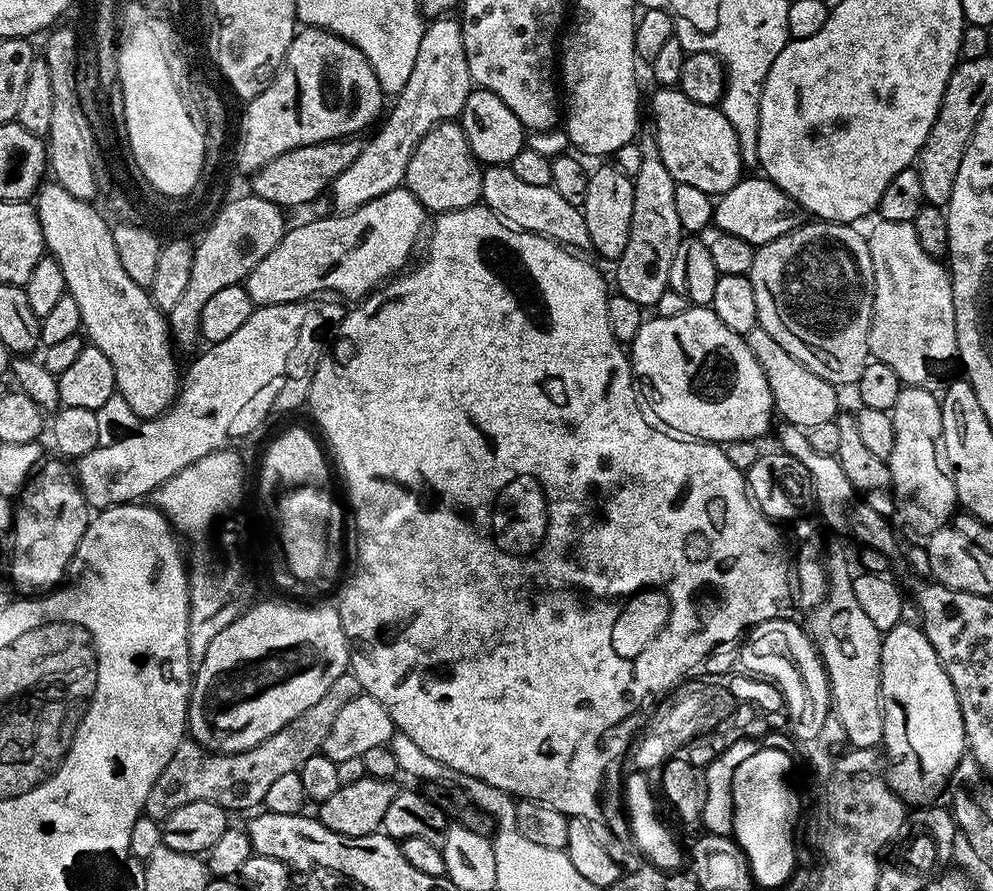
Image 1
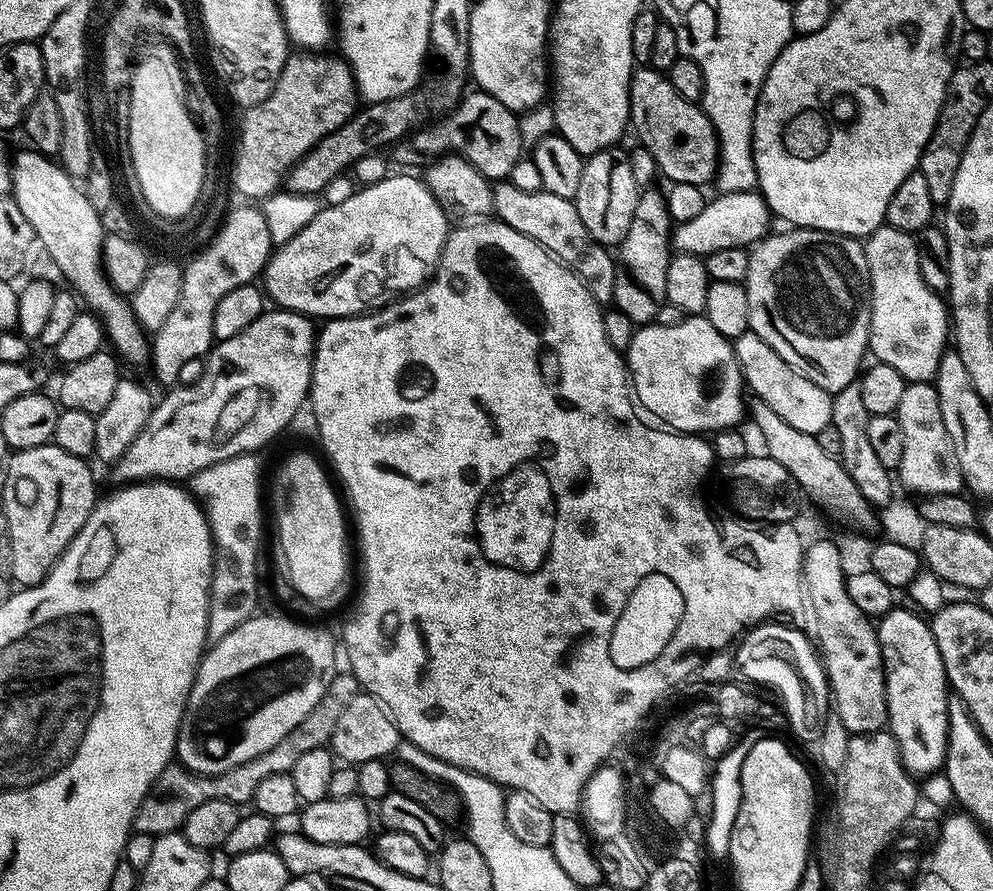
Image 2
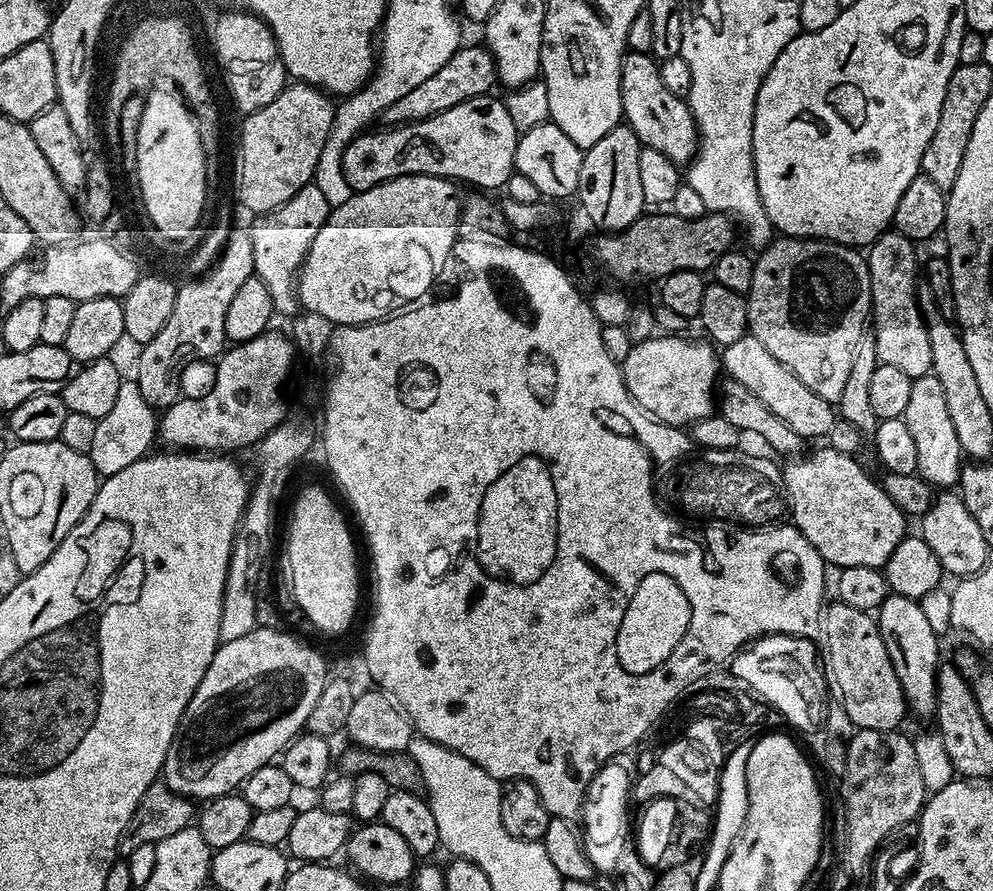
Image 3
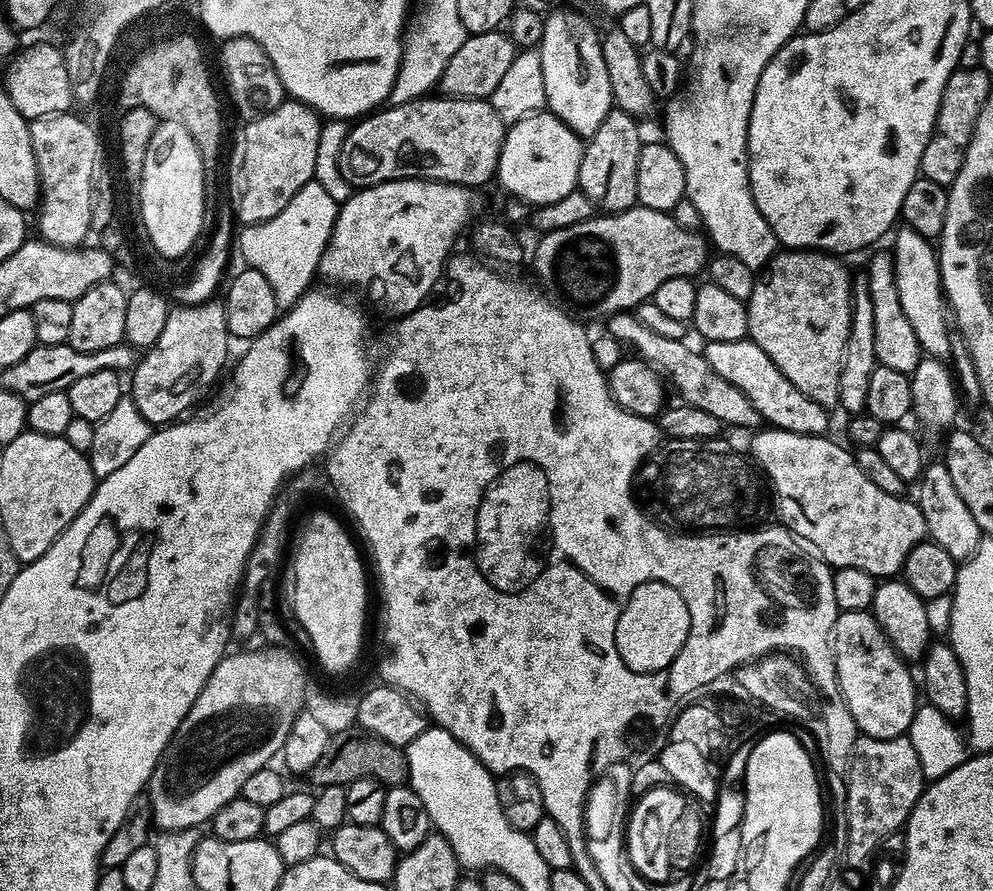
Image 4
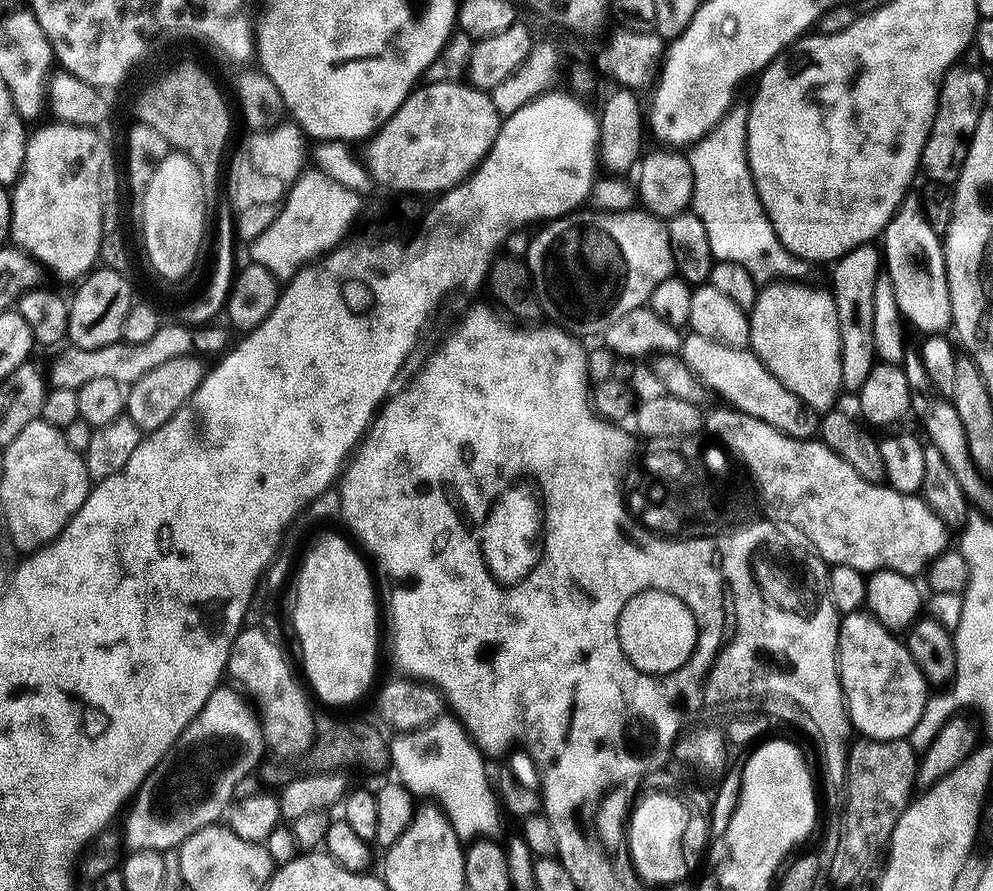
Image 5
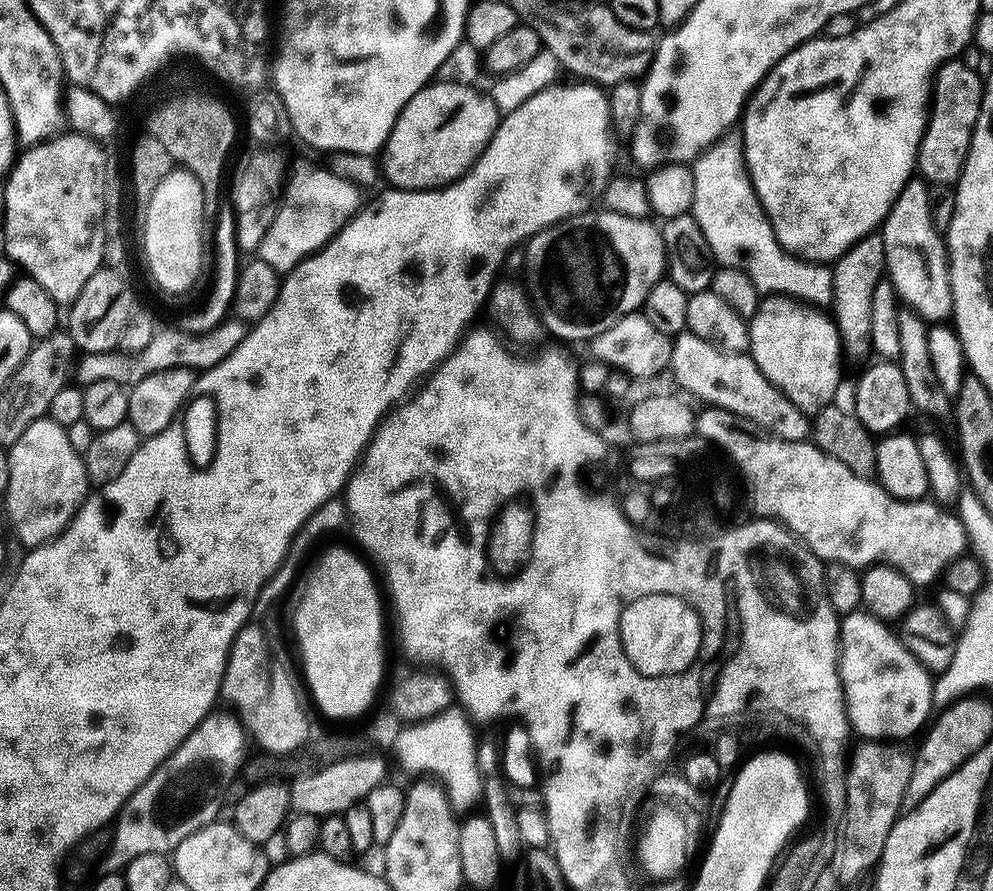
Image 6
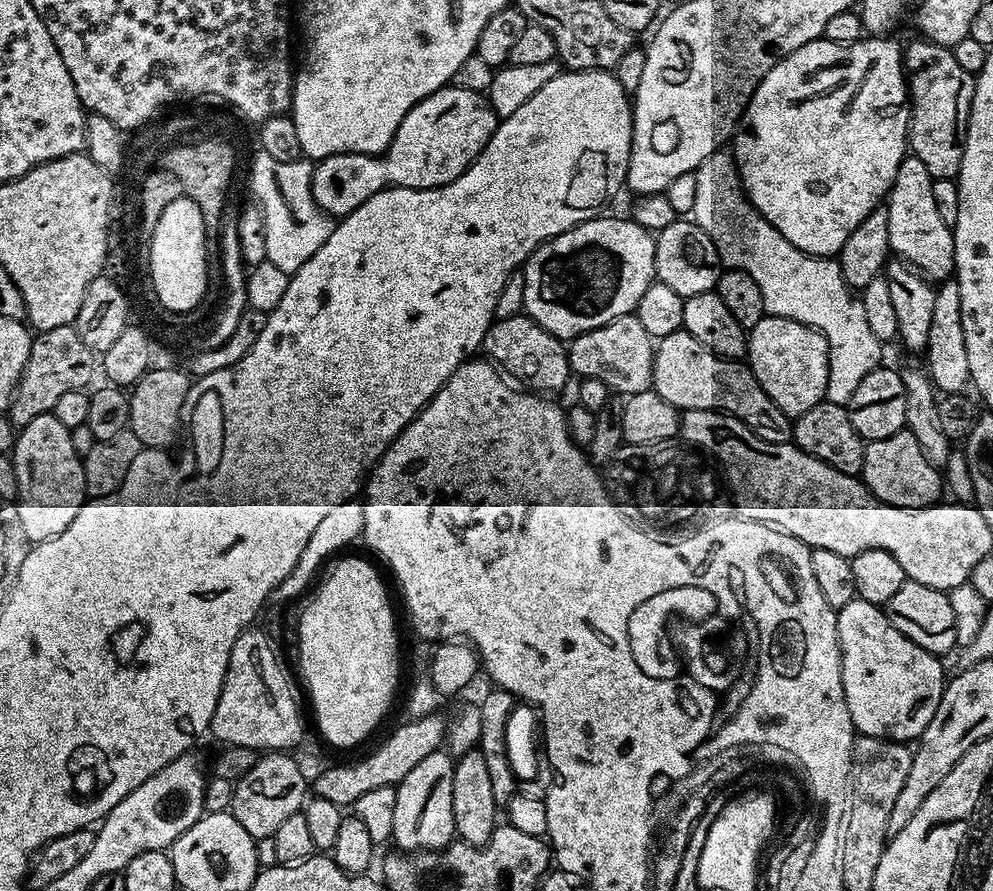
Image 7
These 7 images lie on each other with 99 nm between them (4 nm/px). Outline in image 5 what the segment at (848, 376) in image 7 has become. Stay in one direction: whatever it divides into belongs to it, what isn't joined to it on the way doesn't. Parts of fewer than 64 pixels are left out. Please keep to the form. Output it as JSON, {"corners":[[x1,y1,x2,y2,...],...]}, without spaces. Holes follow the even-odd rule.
{"corners":[[739,102,733,103,715,128,691,145,687,157,694,170,694,194,690,208,702,222,702,226,706,226,706,238,710,238,713,257,716,260,738,262,738,266,746,266,750,278,754,278,760,286,779,281,781,278,799,277,796,275,806,268,805,261,797,260,782,246,778,234,774,234,774,226,770,226,766,210,756,192,756,183,748,165,748,108]]}

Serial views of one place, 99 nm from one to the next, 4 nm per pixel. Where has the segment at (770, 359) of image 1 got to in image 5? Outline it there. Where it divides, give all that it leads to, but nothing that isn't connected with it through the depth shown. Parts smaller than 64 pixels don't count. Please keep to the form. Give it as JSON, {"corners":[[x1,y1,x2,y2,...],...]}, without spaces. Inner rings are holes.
{"corners":[[688,334,682,340,682,359,691,370,713,393,718,392,731,407,738,412,745,412,770,426,774,426,782,434,795,440,810,440,817,435,820,427,820,416,813,412,774,374,770,374,767,366,748,348,731,348,718,342,710,342,710,338,702,338]]}

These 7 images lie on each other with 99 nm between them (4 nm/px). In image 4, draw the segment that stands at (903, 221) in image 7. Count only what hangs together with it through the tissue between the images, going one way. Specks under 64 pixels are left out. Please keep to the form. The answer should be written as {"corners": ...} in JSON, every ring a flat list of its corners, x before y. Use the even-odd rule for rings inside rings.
{"corners":[[907,226,895,229,896,241,890,247,892,265,896,271,898,302,902,302,902,314,906,314,910,327,920,343,925,357,947,361,950,357,950,339,944,323,942,306,946,302,944,284,940,280,940,257,933,241,922,238,918,230]]}

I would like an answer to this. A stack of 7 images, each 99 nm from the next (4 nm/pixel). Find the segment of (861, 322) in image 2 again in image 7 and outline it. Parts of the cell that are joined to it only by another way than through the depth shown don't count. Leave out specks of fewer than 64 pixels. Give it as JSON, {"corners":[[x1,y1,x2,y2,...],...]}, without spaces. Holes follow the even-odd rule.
{"corners":[[764,315,747,333,746,363,751,368,758,386,786,415,801,416,806,410,818,406,826,397,826,384,830,374,828,343,817,328,794,322,790,318]]}

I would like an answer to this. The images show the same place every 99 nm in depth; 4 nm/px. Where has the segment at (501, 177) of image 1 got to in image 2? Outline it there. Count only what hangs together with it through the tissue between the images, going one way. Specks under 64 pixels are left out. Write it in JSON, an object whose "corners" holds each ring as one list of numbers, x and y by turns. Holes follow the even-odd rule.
{"corners":[[500,182,493,187,493,206,495,215,506,226,518,230,518,234,526,234,526,238,534,238,551,256,557,256,560,261,572,271,576,277,583,282,593,298,602,306,608,306,613,303,614,286,618,269,618,260,615,255,612,256,607,247,599,244,586,230,582,222,582,217,578,215,575,199,567,200,558,194,549,192,531,192,530,190,518,190,518,186,507,182]]}

